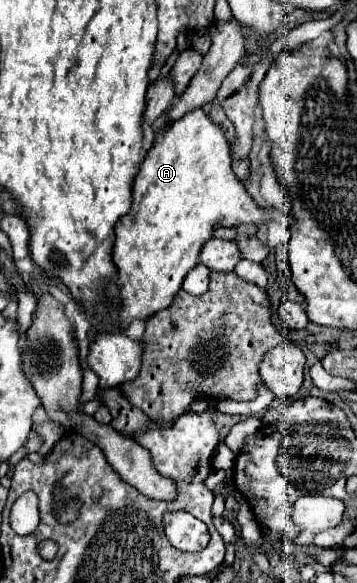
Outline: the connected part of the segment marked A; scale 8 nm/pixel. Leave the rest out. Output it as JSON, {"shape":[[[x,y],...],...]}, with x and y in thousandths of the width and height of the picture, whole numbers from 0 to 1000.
{"shape":[[[549,185],[499,206],[454,216],[431,226],[426,254],[409,261],[392,295],[375,309],[375,346],[353,370],[342,370],[319,391],[325,415],[314,446],[331,460],[331,491],[342,508],[336,556],[353,563],[381,545],[415,545],[420,539],[459,532],[487,504],[504,497],[521,470],[555,453],[566,422],[599,405],[605,391],[667,388],[667,384],[728,384],[728,381],[790,381],[812,388],[812,367],[773,357],[728,357],[700,333],[683,326],[678,312],[650,292],[644,247],[627,223],[588,206],[571,185]]]}

